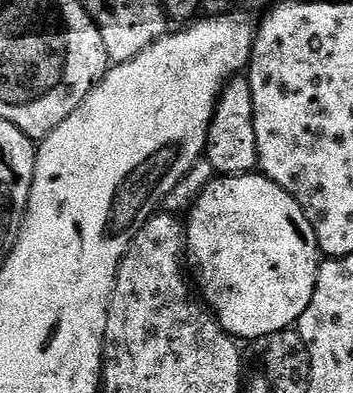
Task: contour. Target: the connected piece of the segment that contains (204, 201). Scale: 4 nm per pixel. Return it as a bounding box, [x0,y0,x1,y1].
[184,171,323,342]

